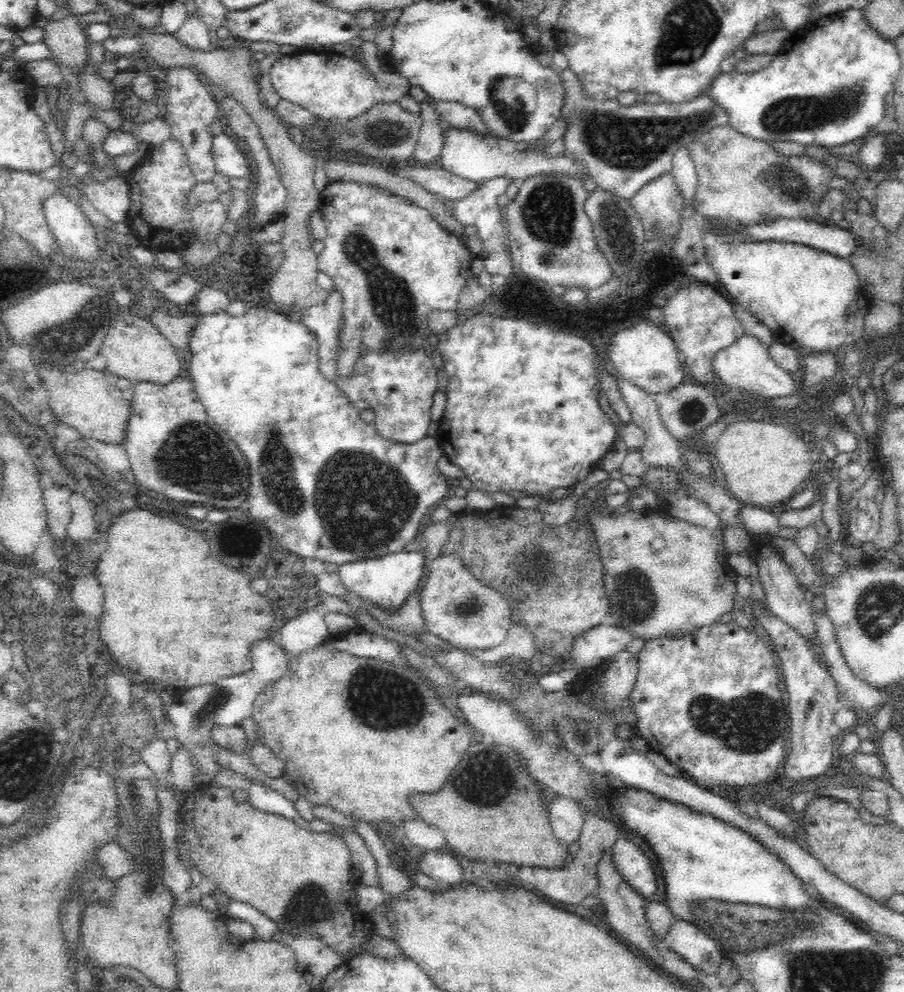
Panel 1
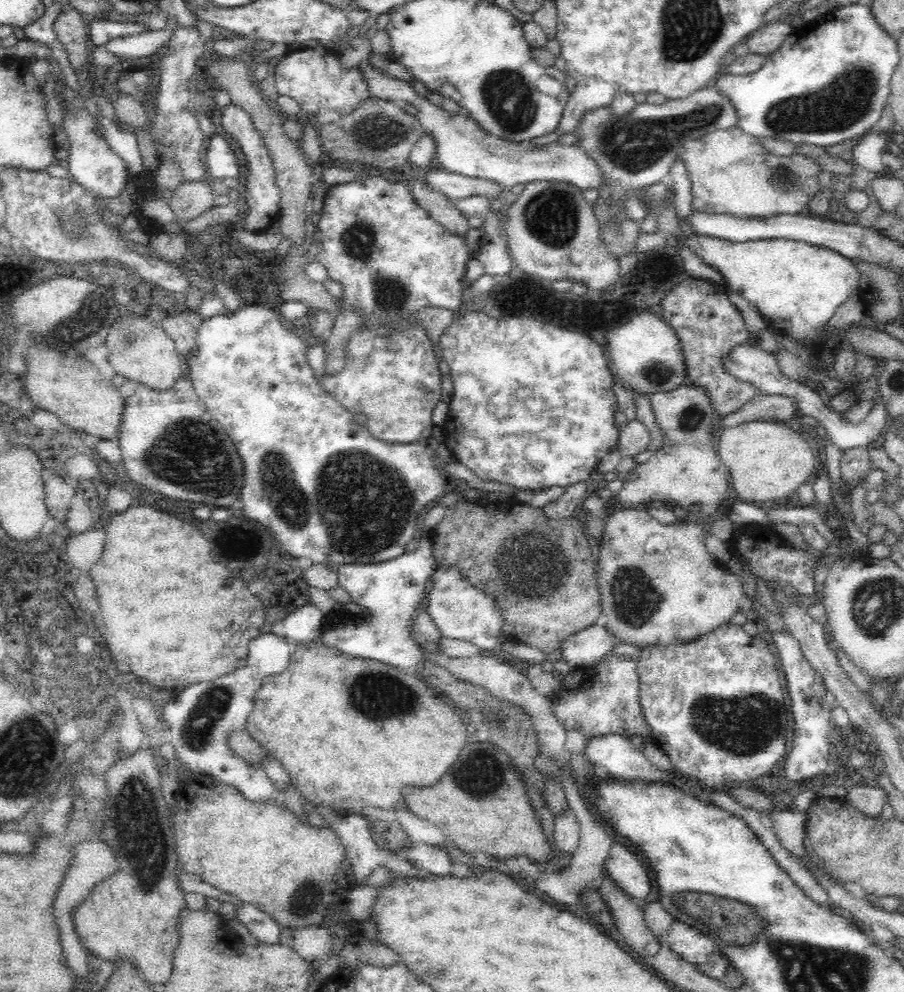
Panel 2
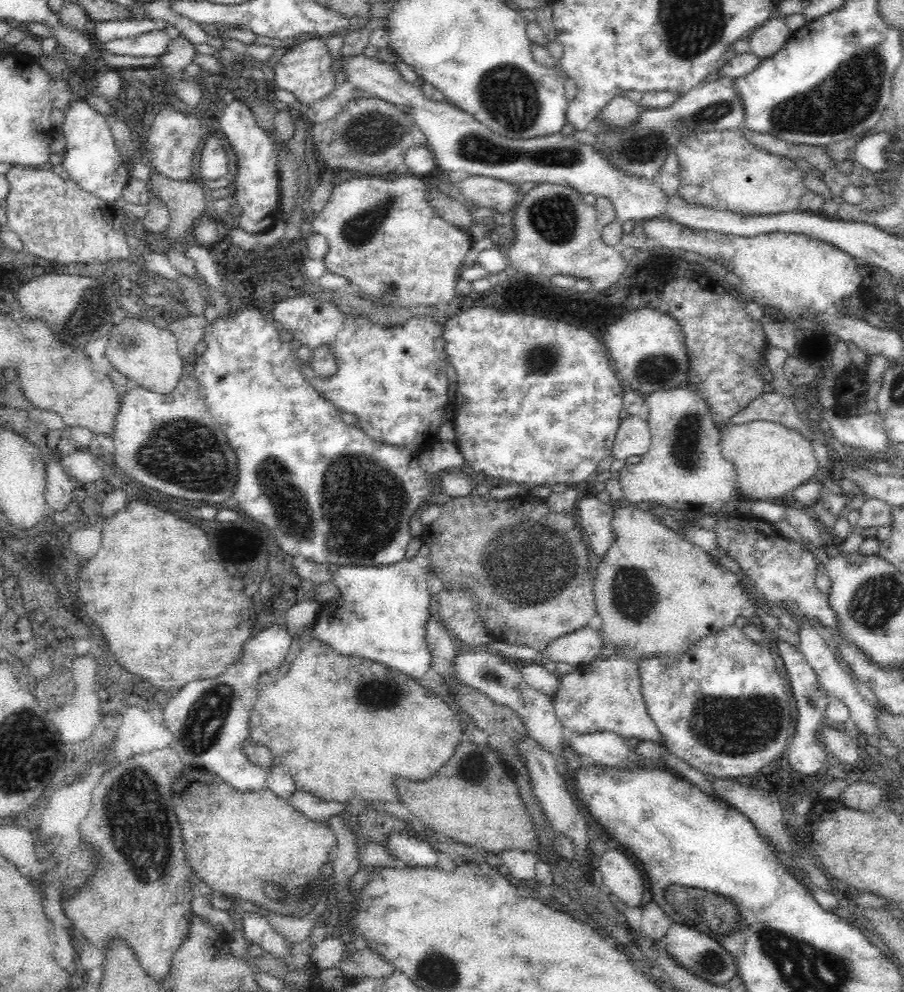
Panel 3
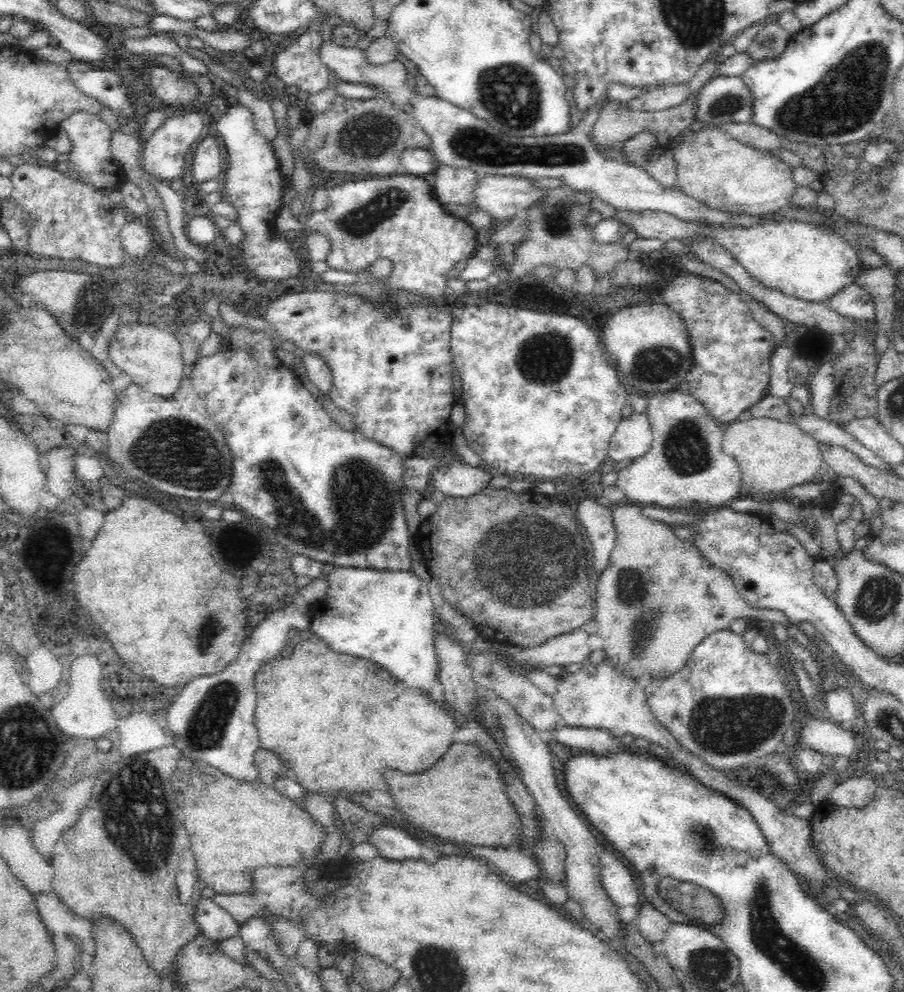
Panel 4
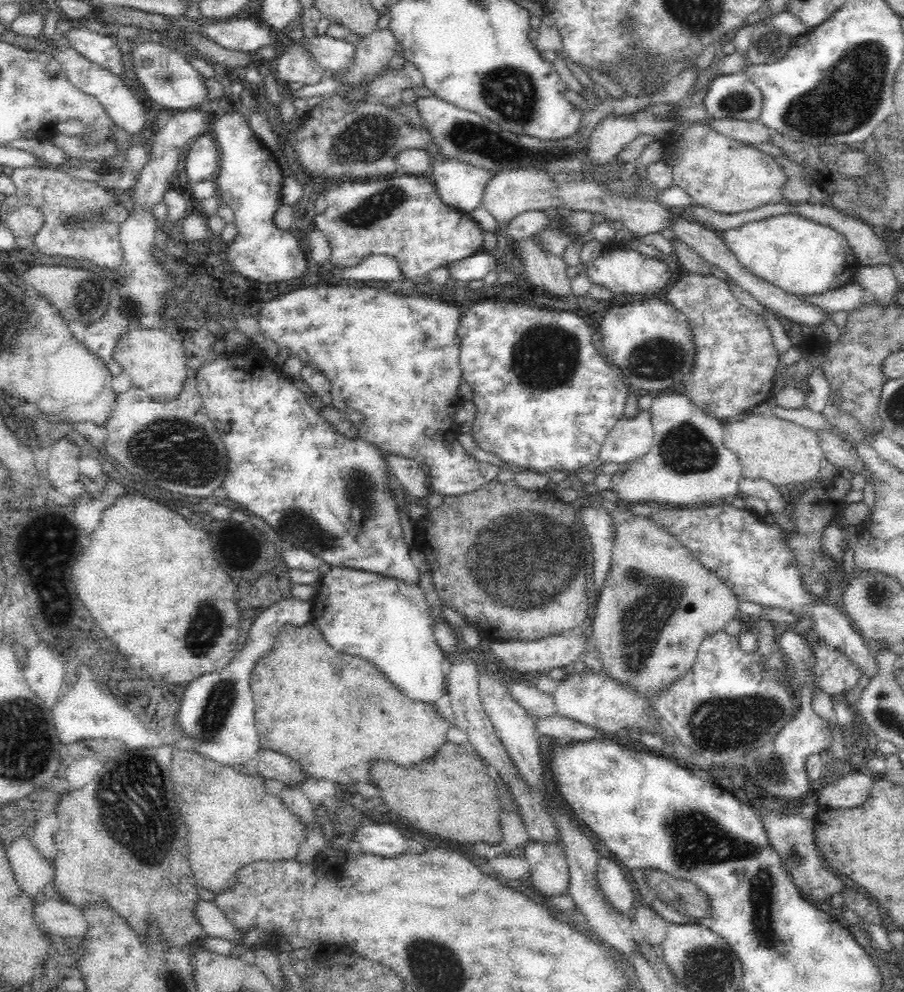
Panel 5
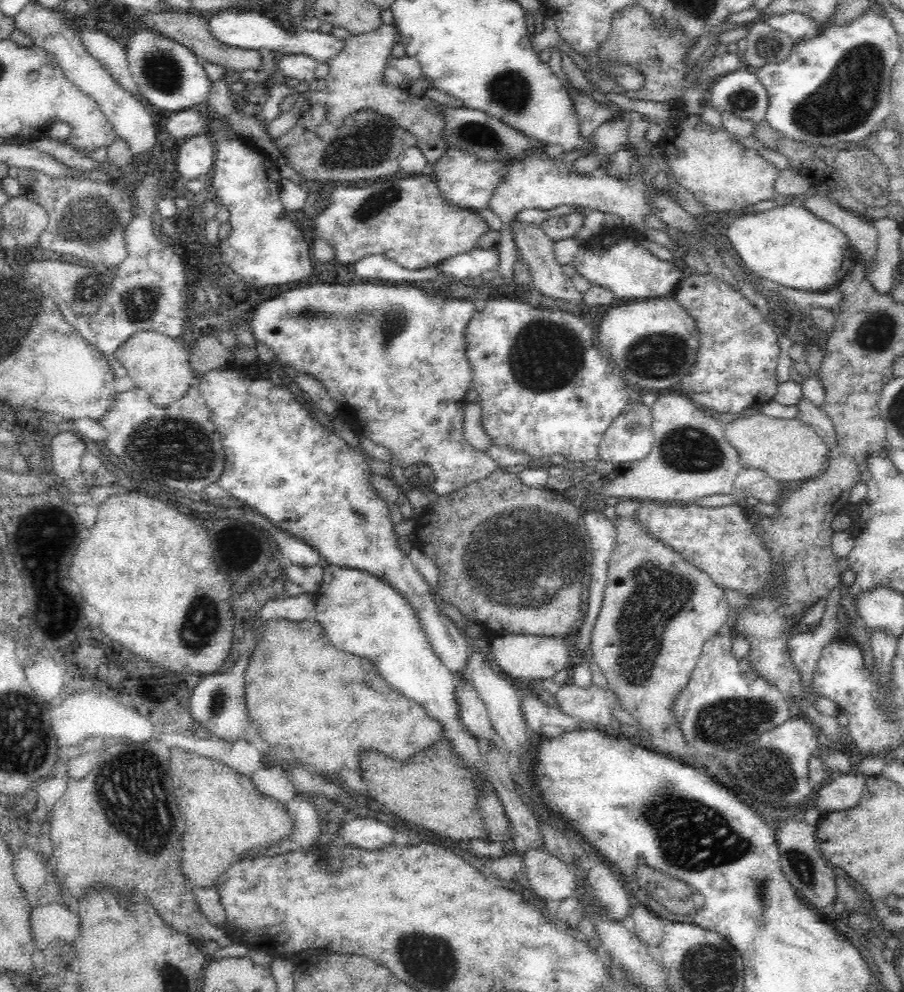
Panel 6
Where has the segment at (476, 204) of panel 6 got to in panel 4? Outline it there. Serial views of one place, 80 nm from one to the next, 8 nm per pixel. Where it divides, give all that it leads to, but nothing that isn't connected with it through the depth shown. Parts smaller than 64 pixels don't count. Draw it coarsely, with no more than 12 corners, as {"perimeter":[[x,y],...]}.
{"perimeter":[[436,165],[430,180],[441,204],[473,208],[478,174]]}

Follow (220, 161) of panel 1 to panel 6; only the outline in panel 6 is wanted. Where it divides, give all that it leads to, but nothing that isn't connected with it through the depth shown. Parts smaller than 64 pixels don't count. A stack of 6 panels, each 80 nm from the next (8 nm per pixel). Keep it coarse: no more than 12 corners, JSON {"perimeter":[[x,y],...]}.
{"perimeter":[[205,134],[177,148],[183,181],[211,174],[215,147]]}

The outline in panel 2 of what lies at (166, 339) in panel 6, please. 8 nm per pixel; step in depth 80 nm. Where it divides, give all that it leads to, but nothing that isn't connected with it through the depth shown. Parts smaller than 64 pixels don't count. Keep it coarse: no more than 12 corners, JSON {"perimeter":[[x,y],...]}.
{"perimeter":[[138,316],[108,328],[115,374],[170,388],[186,365],[162,327]]}

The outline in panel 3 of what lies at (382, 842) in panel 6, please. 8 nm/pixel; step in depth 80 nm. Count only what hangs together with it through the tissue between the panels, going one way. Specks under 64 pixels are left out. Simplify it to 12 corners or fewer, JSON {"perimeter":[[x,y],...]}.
{"perimeter":[[392,833],[385,847],[403,864],[432,868],[440,849],[408,834]]}

